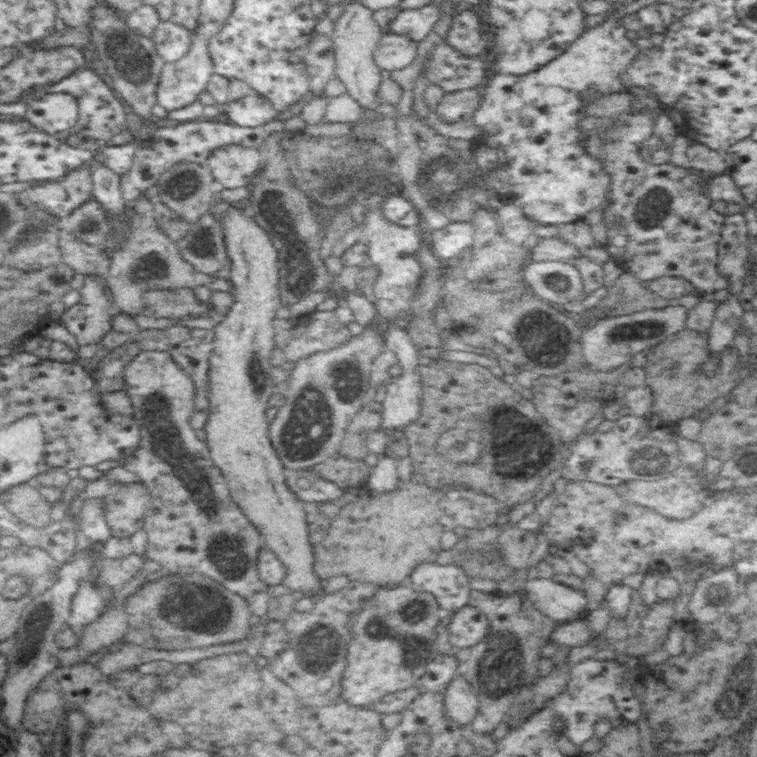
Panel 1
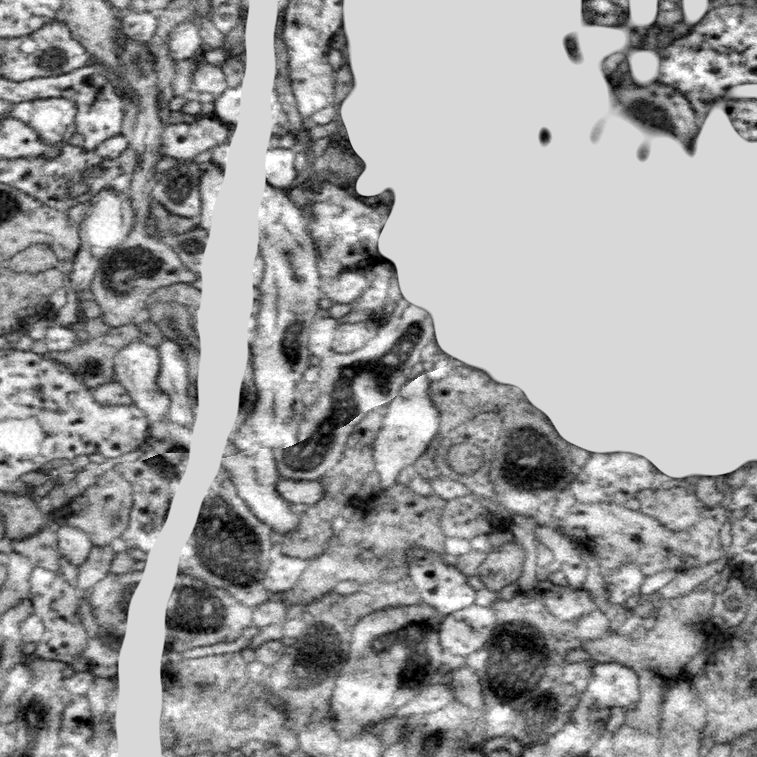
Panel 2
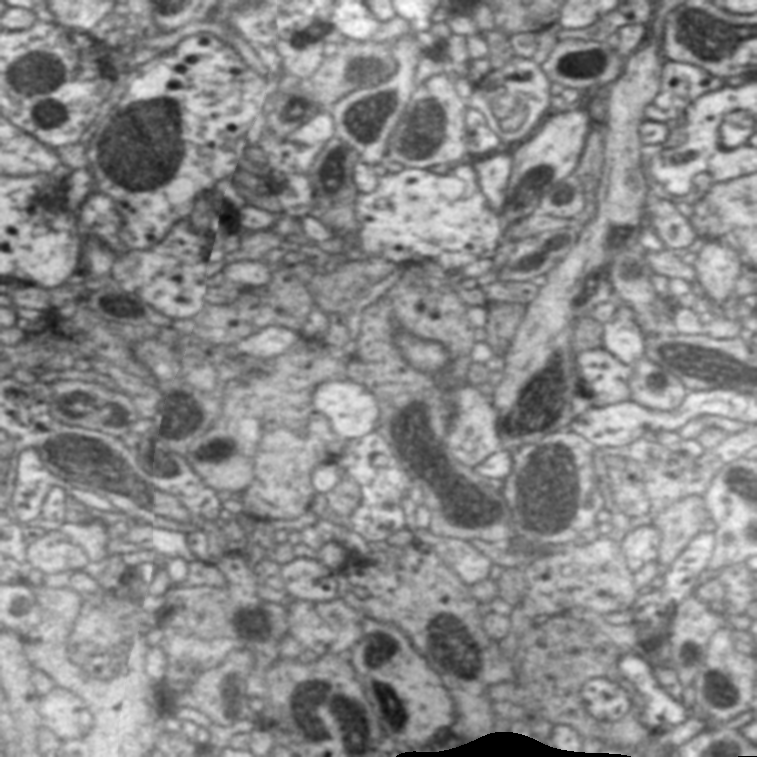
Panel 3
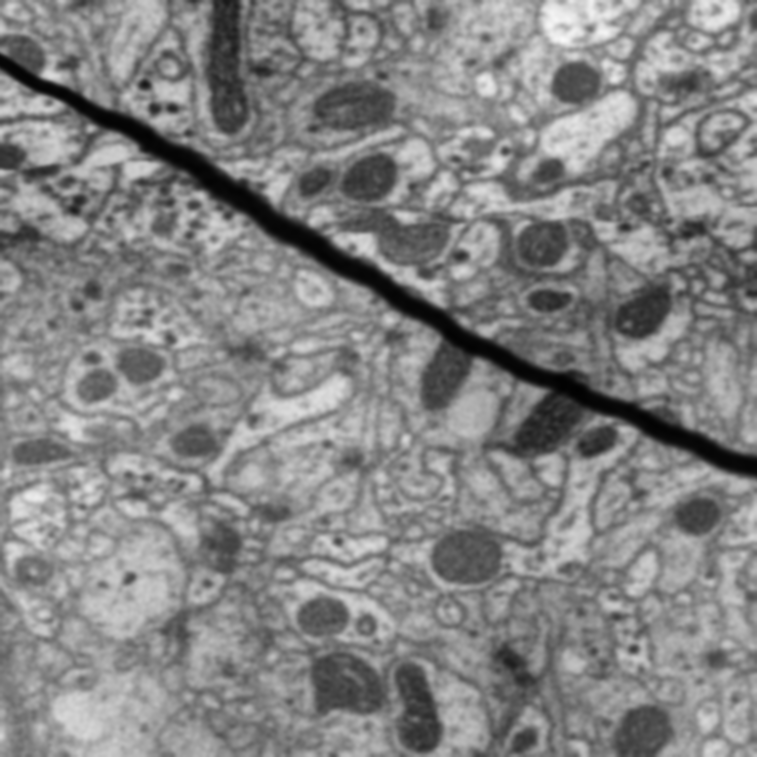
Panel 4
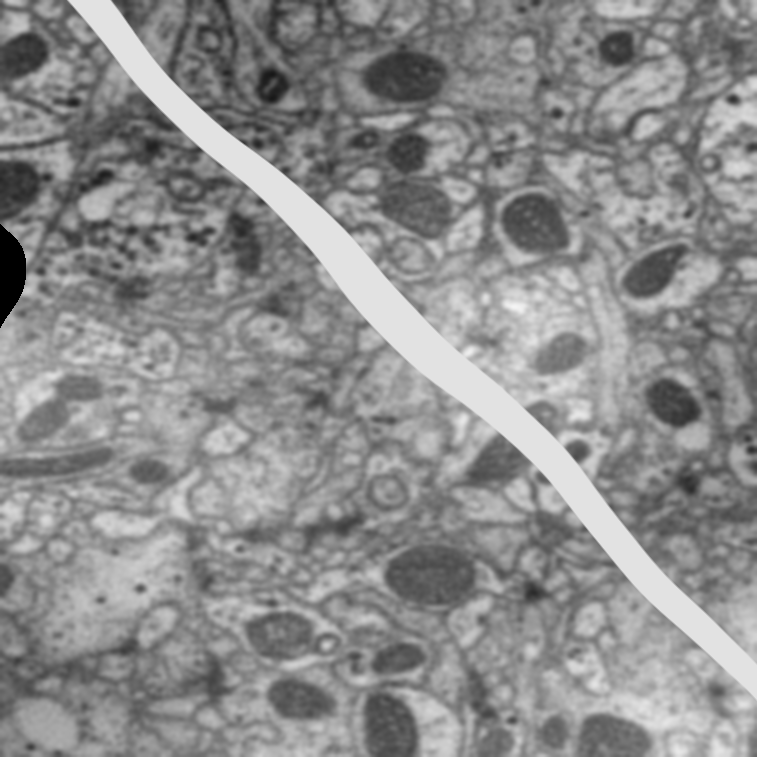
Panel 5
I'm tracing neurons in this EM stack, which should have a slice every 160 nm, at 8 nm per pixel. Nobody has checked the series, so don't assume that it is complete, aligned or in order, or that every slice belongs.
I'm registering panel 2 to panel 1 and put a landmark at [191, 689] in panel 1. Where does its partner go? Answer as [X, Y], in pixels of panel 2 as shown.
[194, 696]

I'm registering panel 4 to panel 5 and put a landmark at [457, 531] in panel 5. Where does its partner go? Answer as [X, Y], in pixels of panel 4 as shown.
[491, 512]

